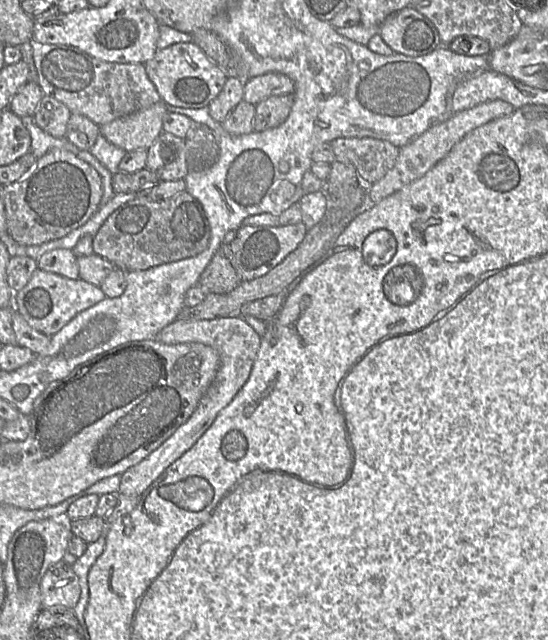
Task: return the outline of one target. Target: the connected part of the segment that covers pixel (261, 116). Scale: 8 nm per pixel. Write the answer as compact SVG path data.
M294 94L270 96L255 105L253 131L263 132L284 123L294 103Z

